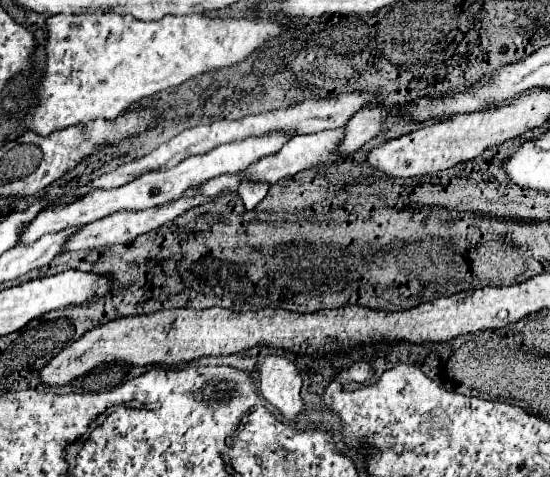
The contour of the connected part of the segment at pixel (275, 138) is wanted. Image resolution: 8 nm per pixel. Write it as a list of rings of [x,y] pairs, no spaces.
[[[270,133],[270,135],[262,135],[262,137],[250,137],[244,139],[240,143],[228,143],[228,145],[220,145],[216,149],[212,149],[210,153],[204,155],[194,155],[184,159],[178,167],[168,169],[168,171],[150,171],[140,175],[138,179],[116,187],[116,189],[98,189],[98,191],[90,191],[70,203],[58,203],[58,205],[48,205],[44,207],[36,219],[32,219],[30,223],[24,225],[24,231],[18,237],[18,245],[28,245],[34,243],[36,239],[40,239],[42,235],[48,233],[58,233],[70,227],[82,227],[86,223],[92,223],[96,219],[102,219],[106,215],[112,215],[114,211],[142,211],[142,209],[150,209],[156,207],[160,203],[168,203],[176,197],[180,197],[188,187],[200,185],[216,175],[222,173],[238,173],[242,169],[246,169],[252,161],[264,157],[264,155],[272,155],[276,151],[280,151],[280,147],[286,143],[286,135],[282,133]]]

